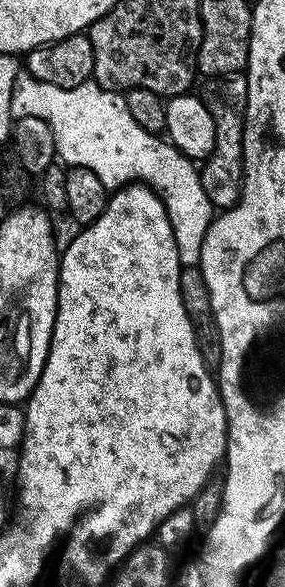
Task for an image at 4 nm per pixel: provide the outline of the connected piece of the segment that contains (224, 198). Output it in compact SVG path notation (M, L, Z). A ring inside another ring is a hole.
M245 76L212 77L200 90L202 101L212 111L212 123L216 123L216 143L212 155L208 155L200 165L200 176L204 195L208 195L215 210L230 209L242 194L244 175L244 119L246 118L246 92L248 83Z

